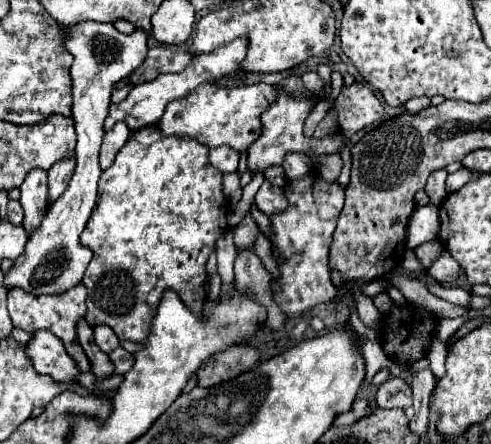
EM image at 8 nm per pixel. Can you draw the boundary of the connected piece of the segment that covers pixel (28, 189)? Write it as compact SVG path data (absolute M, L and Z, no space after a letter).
M33 169L25 181L21 183L21 207L25 211L23 217L23 229L27 233L33 233L39 229L43 217L47 215L49 209L49 197L47 197L47 171L43 169Z

